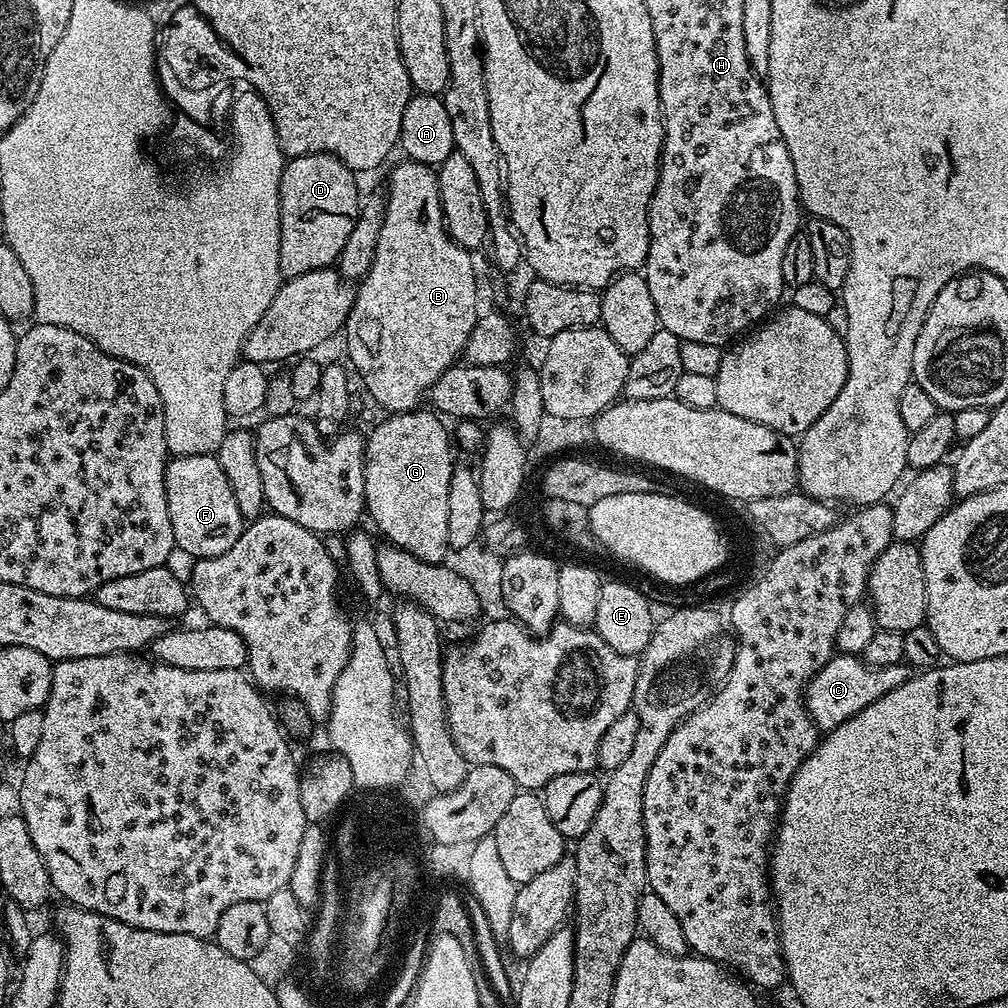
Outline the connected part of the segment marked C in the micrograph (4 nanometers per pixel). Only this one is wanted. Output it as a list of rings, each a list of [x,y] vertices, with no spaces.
[[[836,654],[804,685],[804,704],[817,729],[829,732],[852,718],[854,714],[866,710],[870,702],[878,702],[882,694],[890,694],[890,690],[902,686],[909,675],[910,669],[903,662],[885,668],[872,668],[865,664],[859,655]]]

